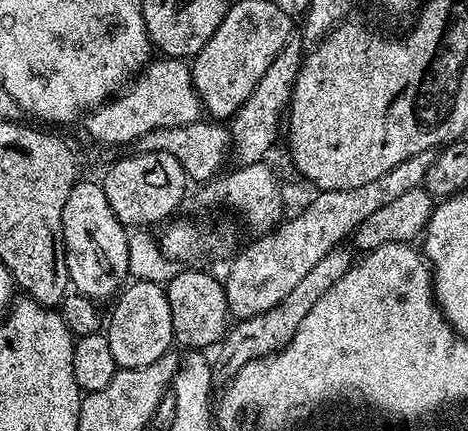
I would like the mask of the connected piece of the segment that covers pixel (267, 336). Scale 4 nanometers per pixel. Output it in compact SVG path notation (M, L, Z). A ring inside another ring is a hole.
M342 244L331 252L327 252L327 256L323 256L323 260L319 260L319 264L315 264L315 268L311 268L311 272L307 272L307 276L303 276L303 280L299 280L299 284L295 284L291 296L284 298L275 308L263 314L257 314L254 318L247 318L236 323L237 331L235 331L235 326L232 331L233 339L231 339L231 334L228 342L230 341L229 346L233 349L233 358L237 364L244 363L250 357L251 352L257 356L273 356L288 347L299 324L303 324L303 320L311 312L311 308L315 308L315 300L319 300L319 296L323 296L323 292L327 292L327 288L331 288L331 284L335 284L335 280L342 278L353 265L355 254L352 249L349 251L347 247L348 245Z

